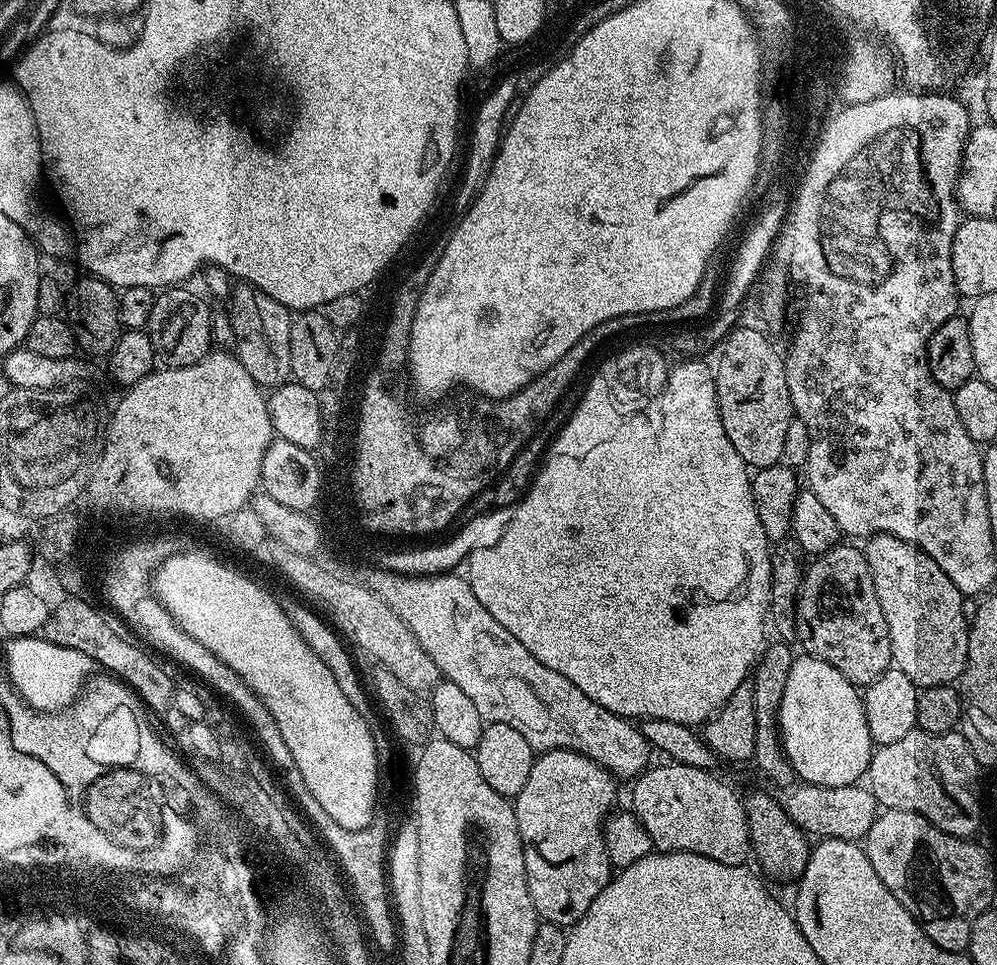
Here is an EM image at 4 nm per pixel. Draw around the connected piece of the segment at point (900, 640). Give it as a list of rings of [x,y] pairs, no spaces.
[[[878,532],[875,536],[867,537],[866,544],[868,544],[868,548],[863,549],[864,557],[868,559],[868,565],[872,571],[874,590],[878,594],[878,606],[882,606],[882,614],[886,614],[886,626],[892,639],[892,664],[900,668],[902,674],[906,674],[906,678],[914,681],[917,689],[923,690],[934,686],[942,686],[943,684],[955,685],[959,681],[960,675],[964,673],[966,658],[968,657],[968,625],[970,620],[966,612],[964,616],[966,598],[958,590],[958,586],[954,586],[954,582],[950,582],[950,578],[946,578],[946,574],[938,566],[938,562],[934,562],[934,558],[930,558],[922,549],[914,547],[910,542],[885,532]]]

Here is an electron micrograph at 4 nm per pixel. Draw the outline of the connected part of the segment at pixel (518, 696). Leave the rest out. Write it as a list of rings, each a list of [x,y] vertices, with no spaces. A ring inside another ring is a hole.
[[[445,573],[424,577],[398,574],[392,578],[394,580],[391,586],[382,592],[382,597],[404,620],[414,638],[418,638],[422,650],[426,650],[426,654],[434,658],[434,666],[438,666],[441,677],[454,682],[454,686],[461,688],[470,697],[470,702],[474,702],[481,720],[514,726],[514,730],[518,730],[527,740],[537,745],[544,744],[540,746],[558,748],[567,745],[574,748],[598,762],[621,781],[631,781],[649,767],[648,739],[637,725],[636,728],[632,725],[635,723],[629,717],[606,710],[601,704],[582,694],[582,690],[562,674],[558,674],[558,670],[550,670],[550,666],[544,666],[534,654],[530,654],[530,650],[526,650],[526,646],[522,646],[522,642],[518,642],[518,638],[514,638],[514,634],[510,634],[510,630],[506,630],[506,626],[495,621],[494,616],[482,606],[467,577],[456,575],[460,574]]]

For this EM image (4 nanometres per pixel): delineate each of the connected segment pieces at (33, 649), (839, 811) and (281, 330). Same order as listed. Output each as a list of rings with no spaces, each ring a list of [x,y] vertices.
[[[13,636],[5,639],[4,664],[12,687],[19,692],[29,708],[51,712],[68,707],[81,695],[98,666],[78,650],[55,645],[54,642],[34,636]]]
[[[800,782],[788,793],[789,796],[783,797],[782,800],[788,817],[804,833],[816,838],[833,836],[843,840],[863,841],[878,815],[876,795],[872,793],[871,788],[860,782],[846,786],[818,786]]]
[[[251,286],[236,287],[240,288],[218,288],[214,292],[215,300],[221,302],[228,312],[234,338],[234,355],[260,387],[279,387],[292,374],[289,348],[291,309],[280,303],[279,297],[272,298],[271,293],[266,290],[258,290]]]

